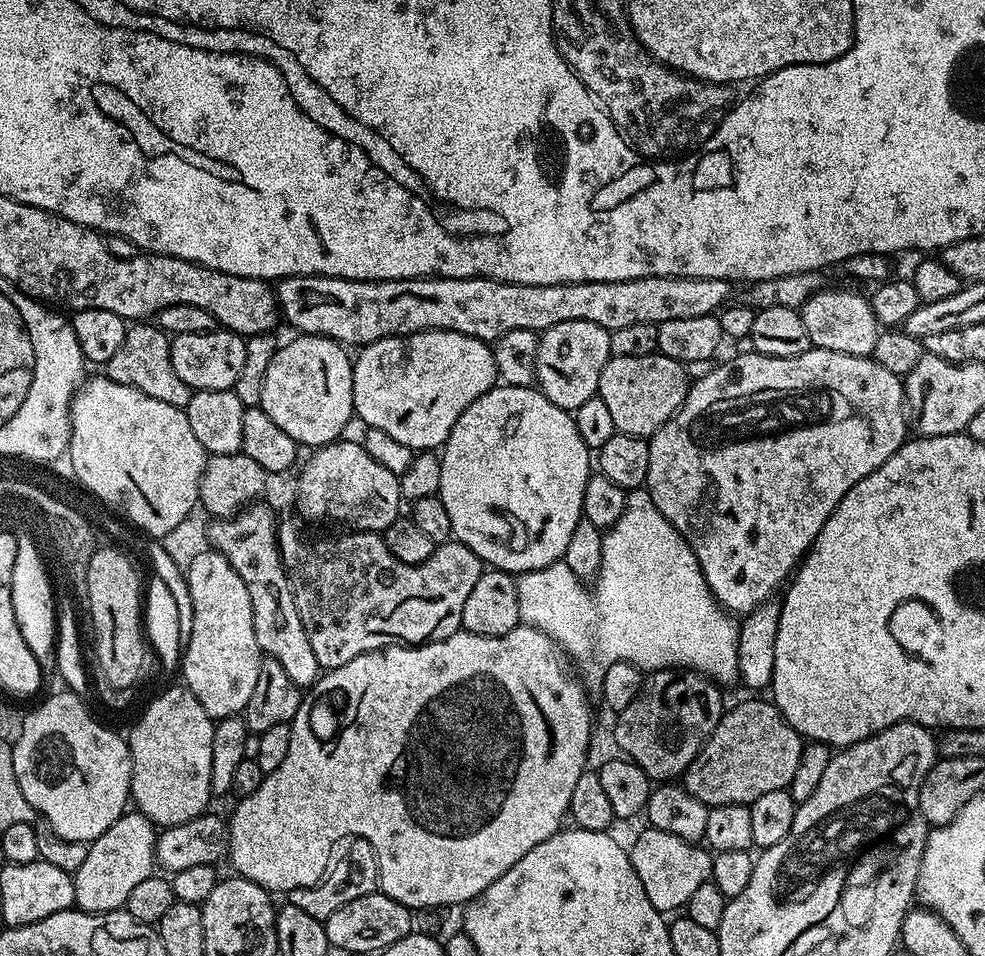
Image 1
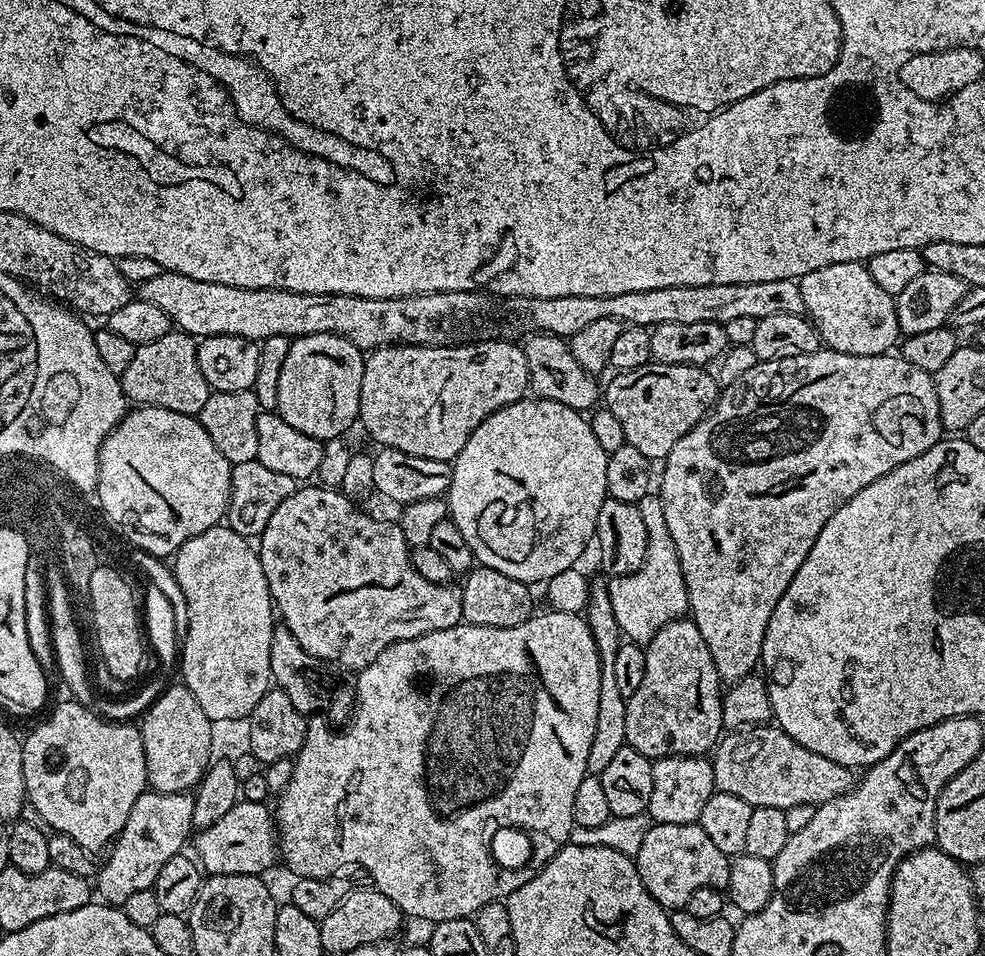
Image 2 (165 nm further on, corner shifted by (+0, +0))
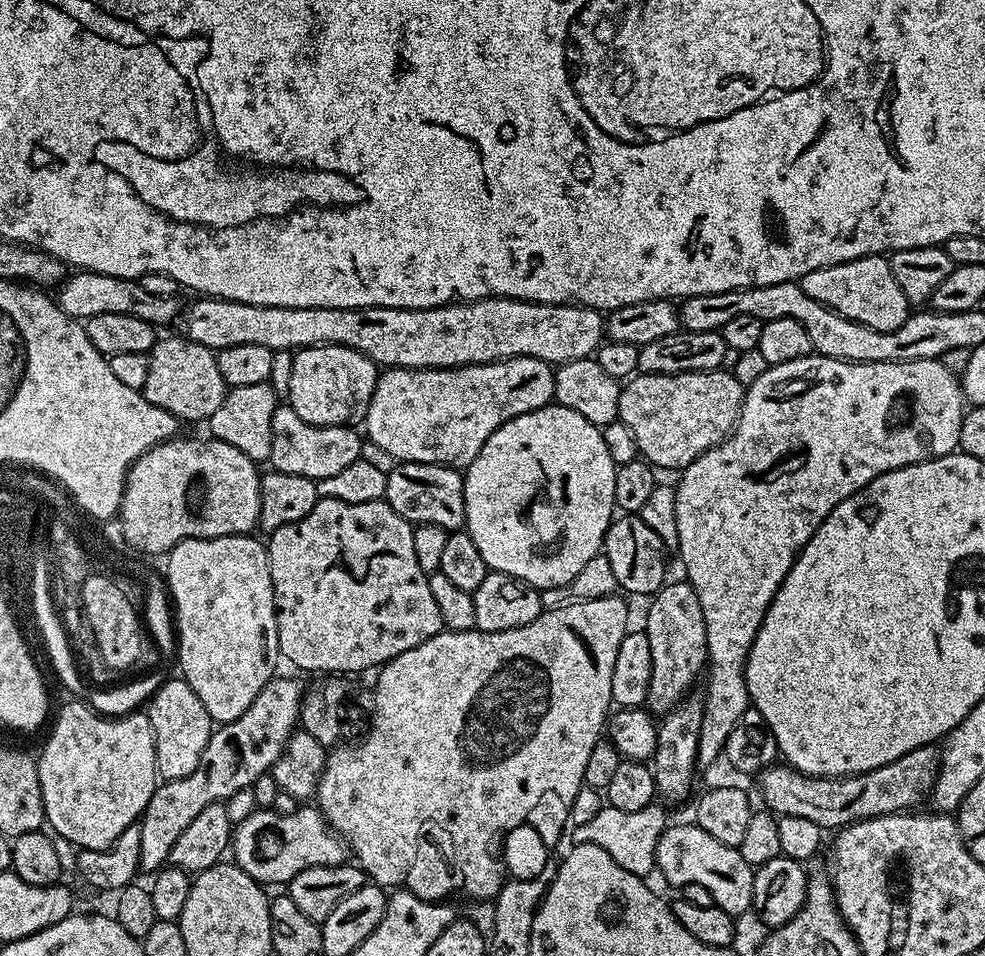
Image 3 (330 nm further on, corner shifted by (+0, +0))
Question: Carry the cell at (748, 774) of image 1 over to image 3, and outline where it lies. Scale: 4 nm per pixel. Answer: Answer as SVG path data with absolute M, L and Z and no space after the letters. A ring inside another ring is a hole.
M935 747L910 750L910 754L902 754L894 762L886 766L878 766L878 770L859 772L853 776L808 776L784 762L777 762L759 773L760 792L769 809L777 817L793 816L794 818L810 818L810 822L818 822L821 830L839 830L849 824L857 824L860 820L869 820L875 816L889 816L895 812L915 809L923 798L931 793L936 784L936 772L940 768L940 752Z

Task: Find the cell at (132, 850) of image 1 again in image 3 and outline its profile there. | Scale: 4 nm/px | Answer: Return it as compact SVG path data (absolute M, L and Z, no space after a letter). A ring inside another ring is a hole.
M273 675L262 686L258 698L246 706L246 714L234 722L219 725L213 731L206 750L202 750L202 762L198 770L186 778L165 780L150 798L140 825L140 859L138 868L141 873L155 873L168 864L168 855L182 835L182 830L206 810L206 806L219 804L237 794L238 790L251 788L258 777L271 773L274 762L283 754L292 733L297 731L302 701L306 695L305 685L299 684L292 676Z

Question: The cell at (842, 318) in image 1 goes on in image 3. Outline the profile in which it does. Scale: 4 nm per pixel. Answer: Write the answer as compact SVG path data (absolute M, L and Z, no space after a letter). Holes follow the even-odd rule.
M883 255L863 256L845 264L810 270L810 274L801 276L798 282L802 286L802 290L806 290L806 294L810 294L810 298L814 298L814 302L822 302L830 310L834 310L862 326L870 326L874 330L898 330L898 326L902 326L910 315L910 305L906 294L902 294L902 286L898 286L898 281L892 273L892 265Z

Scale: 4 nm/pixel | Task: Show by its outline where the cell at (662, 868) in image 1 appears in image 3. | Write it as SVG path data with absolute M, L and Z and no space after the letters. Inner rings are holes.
M695 822L676 824L664 829L658 838L656 865L658 872L672 884L683 886L697 884L710 890L713 904L717 904L726 914L733 918L742 915L752 908L754 894L753 865L742 858L739 848L726 846L726 842L718 842L711 834L706 834Z

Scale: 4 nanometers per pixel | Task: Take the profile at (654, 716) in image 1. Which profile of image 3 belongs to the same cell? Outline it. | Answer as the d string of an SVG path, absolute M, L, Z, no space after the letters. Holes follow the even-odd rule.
M665 583L659 592L651 597L652 605L648 608L648 617L643 627L650 638L650 690L646 701L653 713L665 714L679 704L693 691L696 679L701 679L708 663L706 646L706 622L702 618L702 602L694 594L692 585Z

